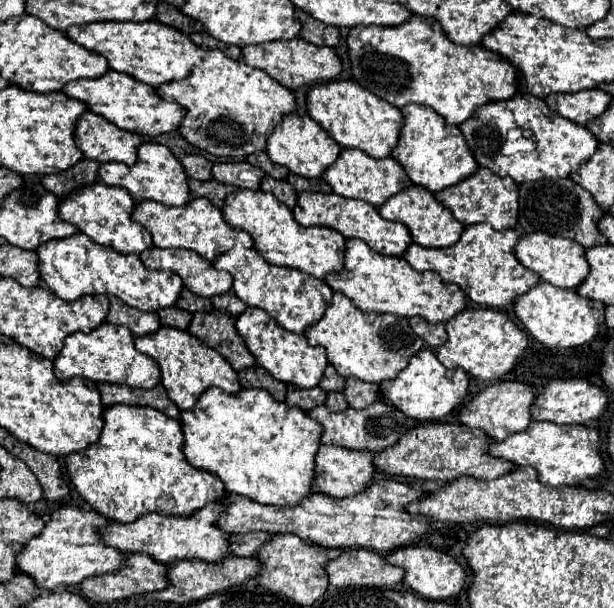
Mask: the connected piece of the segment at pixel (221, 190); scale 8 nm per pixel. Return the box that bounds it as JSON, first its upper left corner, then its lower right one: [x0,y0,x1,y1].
[189,179,233,207]

